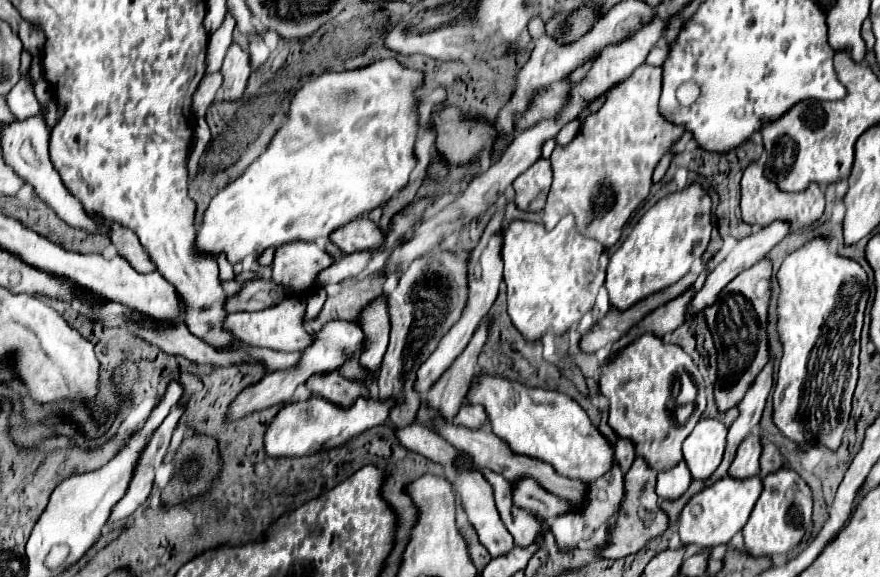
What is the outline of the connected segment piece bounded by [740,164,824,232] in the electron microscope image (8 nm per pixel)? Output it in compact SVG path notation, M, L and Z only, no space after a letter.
M750 164L744 170L740 186L742 186L742 202L740 202L742 220L746 224L752 224L752 226L762 228L762 226L768 226L776 220L782 220L782 222L788 222L790 232L794 232L798 228L810 228L816 220L820 220L820 216L824 212L824 192L822 192L820 186L810 186L802 194L786 194L786 192L778 190L778 186L774 186L764 176L764 170L756 164Z

